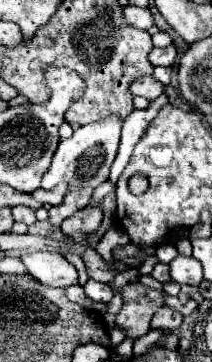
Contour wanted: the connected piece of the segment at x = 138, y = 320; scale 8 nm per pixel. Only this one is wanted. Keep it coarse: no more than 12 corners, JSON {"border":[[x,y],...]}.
{"border":[[125,284],[115,322],[129,338],[149,332],[165,292]]}

